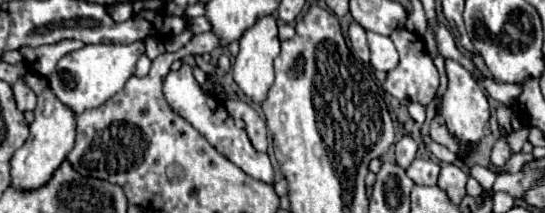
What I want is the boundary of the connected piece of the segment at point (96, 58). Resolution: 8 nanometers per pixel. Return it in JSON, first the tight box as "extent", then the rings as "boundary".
{"extent":[48,43,144,115],"boundary":[[[144,43],[130,45],[84,45],[78,51],[64,55],[54,73],[48,77],[48,85],[58,95],[62,103],[66,103],[76,115],[86,109],[100,107],[106,99],[116,95],[124,83],[134,75],[134,67],[138,57],[144,53]]]}

